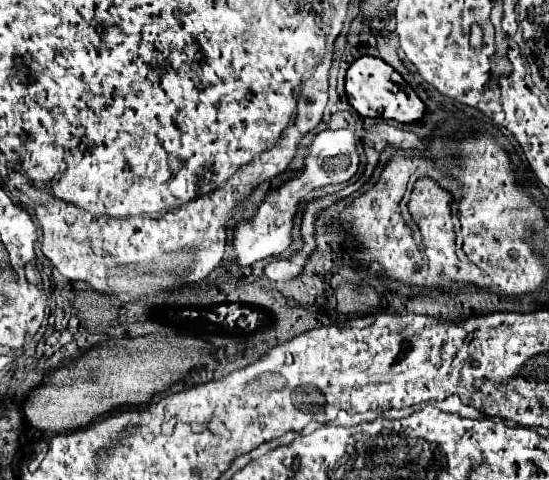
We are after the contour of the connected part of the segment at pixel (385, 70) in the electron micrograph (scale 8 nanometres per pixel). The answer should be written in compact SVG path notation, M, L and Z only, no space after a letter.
M378 57L356 59L346 73L346 95L350 105L362 117L382 117L398 123L422 123L426 115L426 105L414 93L414 89L402 79L402 75Z

